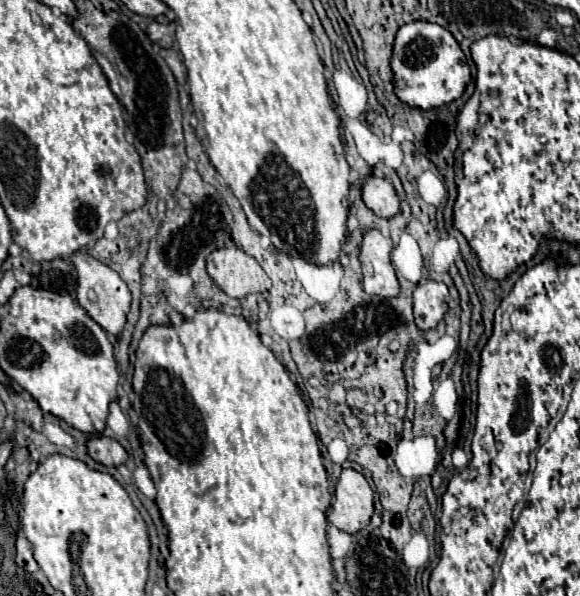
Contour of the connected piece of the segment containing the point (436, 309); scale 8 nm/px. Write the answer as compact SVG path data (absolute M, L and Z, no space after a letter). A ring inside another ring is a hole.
M422 280L416 286L416 290L414 290L414 318L416 318L416 326L422 332L436 328L436 324L444 318L444 312L448 310L446 298L448 298L448 288L444 282Z

